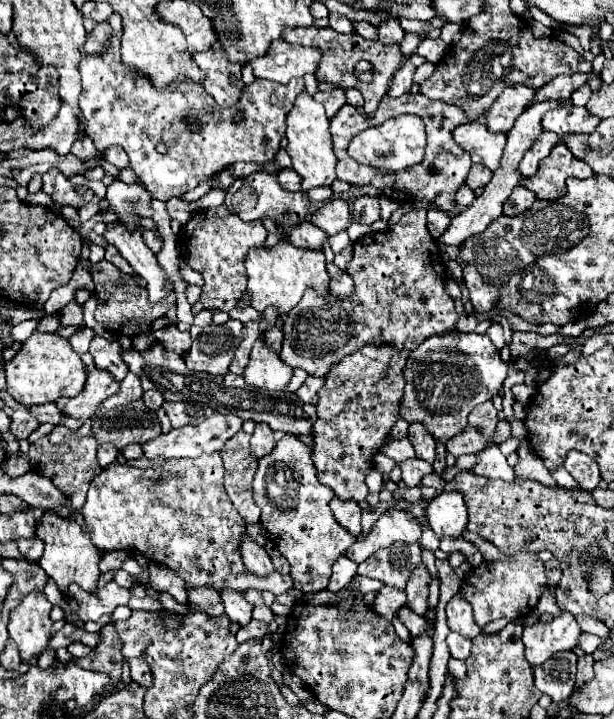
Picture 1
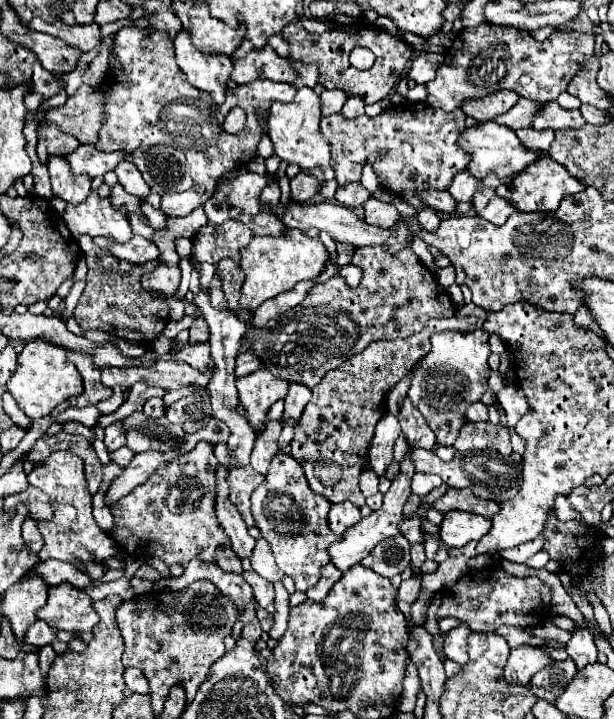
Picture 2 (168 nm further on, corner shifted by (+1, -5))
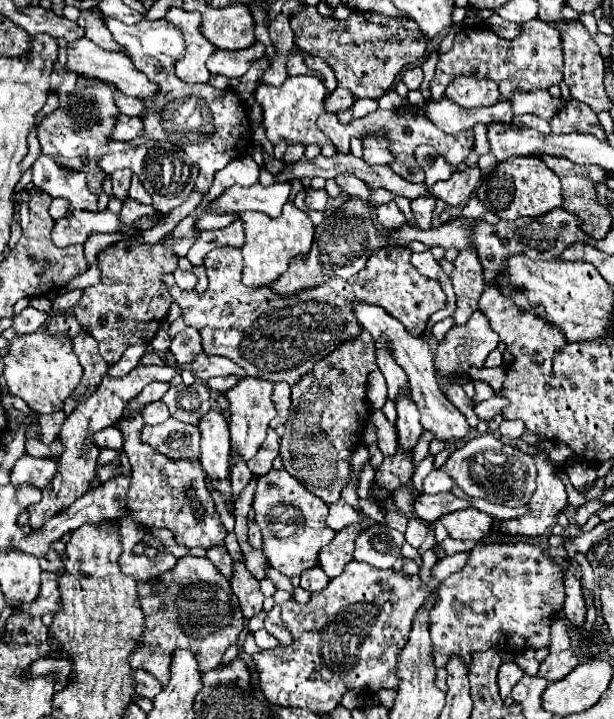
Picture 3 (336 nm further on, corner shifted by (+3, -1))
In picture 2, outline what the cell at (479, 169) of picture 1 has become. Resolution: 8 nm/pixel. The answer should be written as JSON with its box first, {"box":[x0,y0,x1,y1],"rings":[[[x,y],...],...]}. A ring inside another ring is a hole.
{"box":[447,171,481,203],"rings":[[[469,171],[457,173],[451,181],[451,185],[447,187],[447,191],[451,193],[451,197],[455,201],[467,201],[467,203],[471,203],[471,197],[477,189],[481,189],[481,181],[475,179]]]}

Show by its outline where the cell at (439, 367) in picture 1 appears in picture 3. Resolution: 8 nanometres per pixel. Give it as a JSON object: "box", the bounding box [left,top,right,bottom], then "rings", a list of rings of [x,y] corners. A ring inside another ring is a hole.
{"box":[433,311,499,387],"rings":[[[475,311],[465,325],[453,325],[447,331],[445,339],[437,343],[437,349],[435,349],[433,365],[441,385],[445,387],[449,383],[457,383],[457,379],[469,379],[469,369],[471,367],[481,369],[485,365],[487,355],[497,347],[497,343],[499,343],[499,335],[489,327],[487,317],[483,317],[483,313],[479,311]]]}

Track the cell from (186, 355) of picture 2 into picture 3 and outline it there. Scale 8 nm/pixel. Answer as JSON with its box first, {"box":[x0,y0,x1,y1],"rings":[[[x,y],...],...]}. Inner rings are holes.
{"box":[191,353,245,381],"rings":[[[199,353],[199,357],[191,363],[191,371],[201,381],[209,381],[211,377],[219,375],[245,375],[245,371],[239,369],[239,365],[235,365],[227,357],[207,357],[205,353]]]}

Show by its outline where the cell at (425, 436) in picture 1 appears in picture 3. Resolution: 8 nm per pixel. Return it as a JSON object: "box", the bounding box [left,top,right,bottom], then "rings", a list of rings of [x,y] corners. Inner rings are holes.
{"box":[375,339,407,403],"rings":[[[387,339],[377,341],[375,347],[377,347],[377,365],[387,379],[389,399],[395,403],[395,397],[399,397],[399,393],[403,393],[403,389],[407,389],[407,375],[403,373],[403,369],[399,369],[399,365],[389,355],[391,345],[389,345]]]}

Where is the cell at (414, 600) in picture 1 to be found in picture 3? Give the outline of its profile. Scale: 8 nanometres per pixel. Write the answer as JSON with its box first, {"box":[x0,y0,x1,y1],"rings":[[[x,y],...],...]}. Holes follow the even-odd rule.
{"box":[405,519,427,547],"rings":[[[409,519],[407,531],[405,531],[405,541],[409,545],[413,545],[413,547],[419,547],[425,537],[427,537],[427,527],[421,521],[417,521],[417,519]]]}

